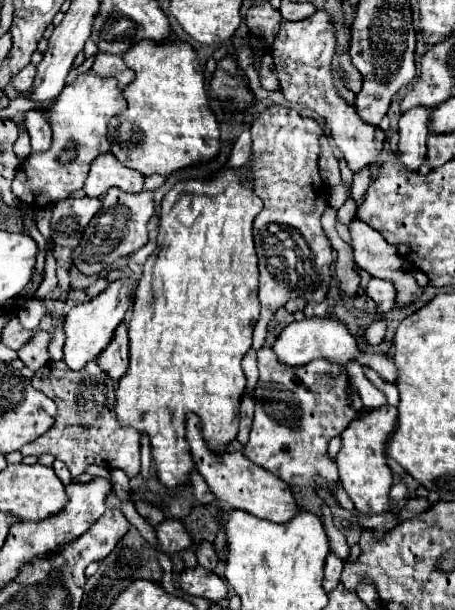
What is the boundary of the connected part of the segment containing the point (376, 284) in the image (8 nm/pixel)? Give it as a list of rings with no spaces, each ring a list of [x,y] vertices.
[[[372,277],[366,287],[366,295],[378,303],[380,313],[386,313],[396,305],[396,287],[392,281],[386,281],[386,279]]]

